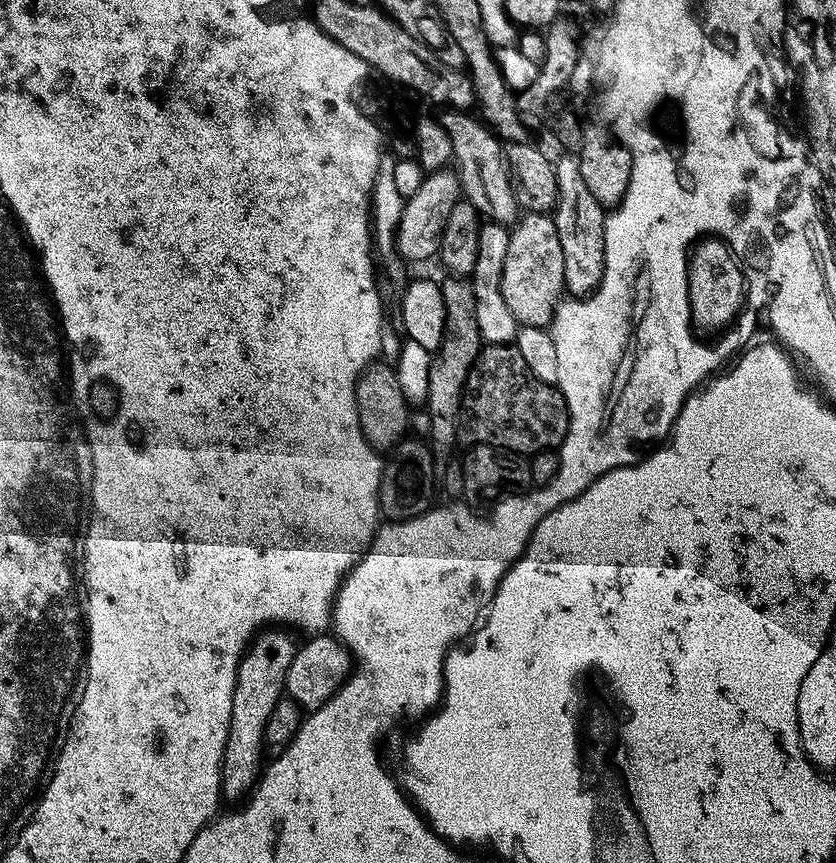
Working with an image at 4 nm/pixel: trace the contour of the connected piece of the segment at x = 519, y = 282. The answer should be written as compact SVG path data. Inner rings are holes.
M543 212L521 215L511 229L500 276L501 297L516 319L526 328L547 329L565 295L562 242L558 242L556 221Z

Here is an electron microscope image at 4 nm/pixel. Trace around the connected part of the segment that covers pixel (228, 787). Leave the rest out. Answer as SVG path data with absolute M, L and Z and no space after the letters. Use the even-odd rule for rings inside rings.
M269 626L256 633L254 639L245 648L236 671L234 694L230 706L228 723L228 741L224 747L222 765L222 792L232 802L240 802L251 793L262 775L260 759L266 756L264 731L267 720L281 697L285 695L284 682L290 670L290 662L298 647L291 631L280 626Z

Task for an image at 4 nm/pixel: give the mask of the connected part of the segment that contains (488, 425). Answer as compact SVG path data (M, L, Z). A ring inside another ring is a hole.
M485 343L465 378L459 439L468 446L489 444L506 452L533 454L559 449L567 433L568 404L560 389L539 380L511 343Z

